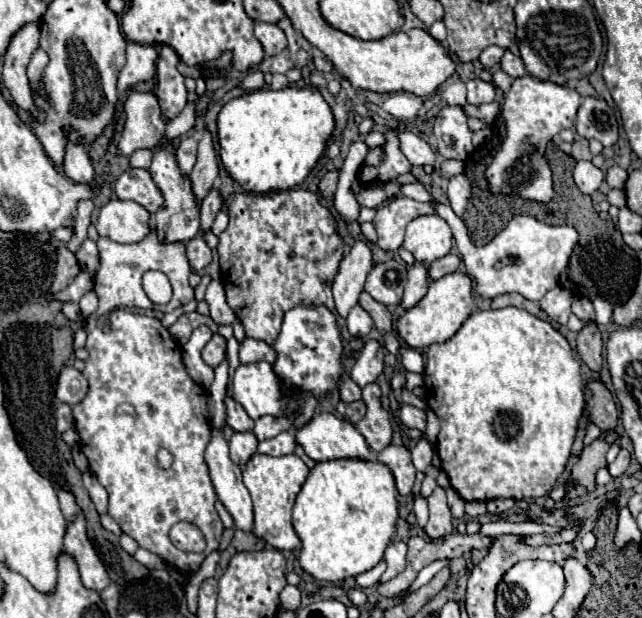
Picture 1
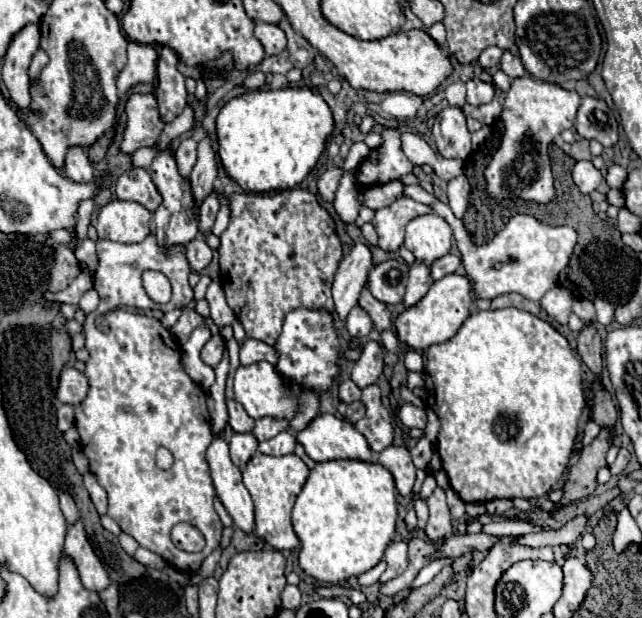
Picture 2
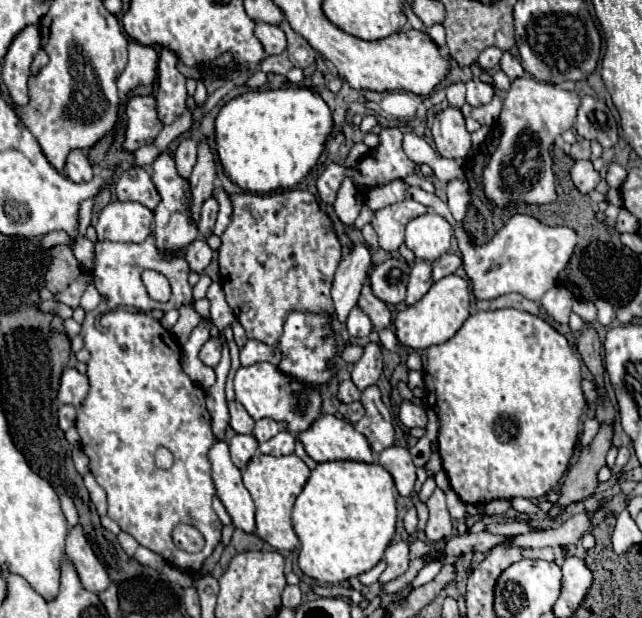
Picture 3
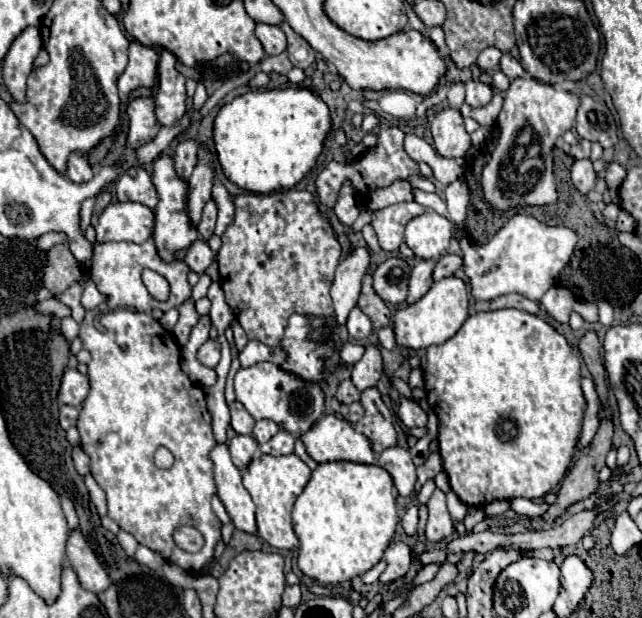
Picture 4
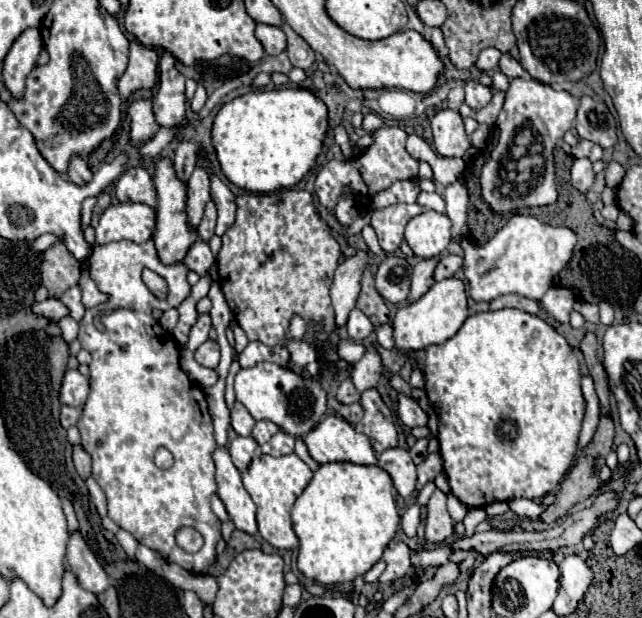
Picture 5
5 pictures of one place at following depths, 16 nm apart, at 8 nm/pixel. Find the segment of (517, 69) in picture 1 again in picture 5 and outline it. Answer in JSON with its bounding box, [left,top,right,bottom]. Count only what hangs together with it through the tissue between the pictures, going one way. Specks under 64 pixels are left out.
[500,54,524,80]

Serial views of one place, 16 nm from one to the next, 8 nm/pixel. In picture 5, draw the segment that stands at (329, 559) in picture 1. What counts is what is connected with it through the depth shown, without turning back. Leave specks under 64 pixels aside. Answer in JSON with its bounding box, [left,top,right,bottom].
[292,462,398,586]

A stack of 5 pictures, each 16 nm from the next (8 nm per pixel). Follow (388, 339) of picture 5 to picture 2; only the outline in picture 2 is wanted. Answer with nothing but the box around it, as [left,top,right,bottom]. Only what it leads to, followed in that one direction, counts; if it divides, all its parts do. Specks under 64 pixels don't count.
[382,330,400,354]

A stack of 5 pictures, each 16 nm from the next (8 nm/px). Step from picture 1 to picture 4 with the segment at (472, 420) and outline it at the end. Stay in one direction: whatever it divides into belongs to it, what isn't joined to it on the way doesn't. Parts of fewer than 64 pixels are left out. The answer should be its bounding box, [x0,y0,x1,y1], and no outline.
[424,308,586,506]

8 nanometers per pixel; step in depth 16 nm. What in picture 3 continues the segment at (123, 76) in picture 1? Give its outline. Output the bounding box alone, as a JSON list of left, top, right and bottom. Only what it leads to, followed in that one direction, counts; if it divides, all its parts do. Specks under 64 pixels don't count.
[118,42,158,98]

